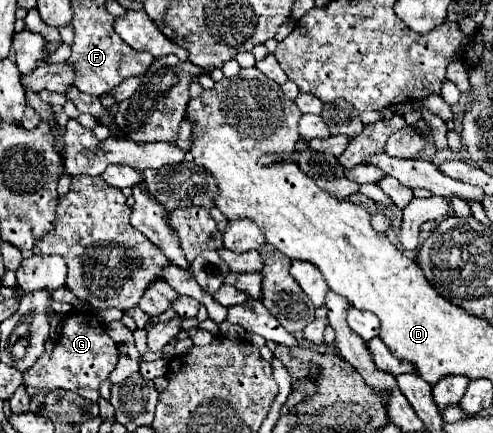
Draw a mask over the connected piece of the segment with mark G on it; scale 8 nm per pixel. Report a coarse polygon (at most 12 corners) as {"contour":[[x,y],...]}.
{"contour":[[68,314],[28,396],[64,388],[96,402],[118,344],[92,314]]}

